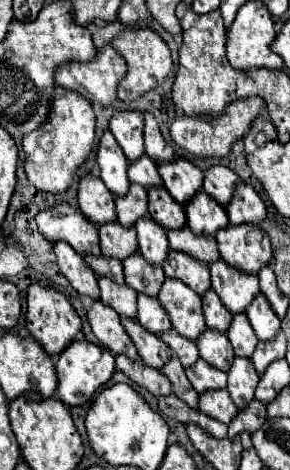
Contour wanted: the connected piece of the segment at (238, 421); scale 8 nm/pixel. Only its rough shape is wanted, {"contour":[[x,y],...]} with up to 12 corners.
{"contour":[[254,399],[232,419],[228,437],[254,433],[266,421],[266,405]]}

